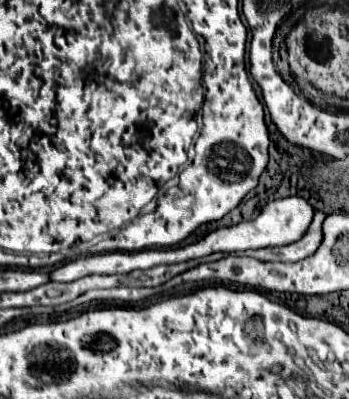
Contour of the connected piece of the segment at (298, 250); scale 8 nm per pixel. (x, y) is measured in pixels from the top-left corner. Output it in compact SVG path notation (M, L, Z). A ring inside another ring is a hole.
M315 210L315 216L313 216L313 222L309 224L309 230L303 234L301 240L293 242L293 244L287 244L287 246L281 246L281 248L261 248L261 250L247 250L243 252L245 256L251 256L251 258L259 258L263 262L273 262L273 260L279 260L279 262L299 262L307 256L311 256L319 244L321 244L321 224L325 220L325 212L321 210Z

